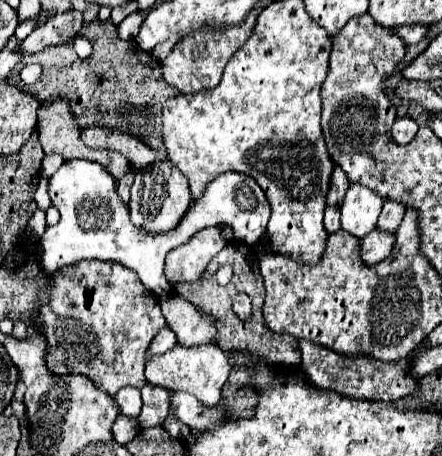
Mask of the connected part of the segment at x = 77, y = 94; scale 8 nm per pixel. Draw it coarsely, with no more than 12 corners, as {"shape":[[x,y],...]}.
{"shape":[[101,20],[39,52],[35,86],[79,128],[121,130],[167,160],[161,64]]}

